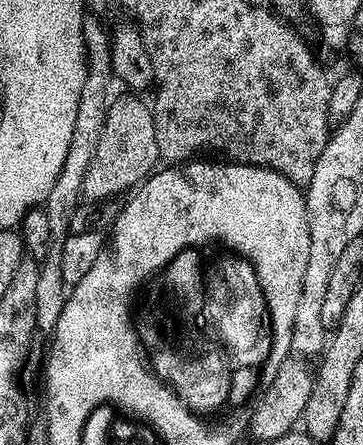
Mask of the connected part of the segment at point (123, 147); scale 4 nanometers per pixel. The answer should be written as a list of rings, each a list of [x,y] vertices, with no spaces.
[[[128,92],[124,95],[125,98],[116,98],[109,105],[105,130],[98,142],[96,157],[86,168],[82,194],[89,202],[112,200],[120,196],[116,194],[127,195],[153,173],[161,161],[154,132],[153,107],[149,103],[147,106],[142,100],[144,98],[135,93]]]

